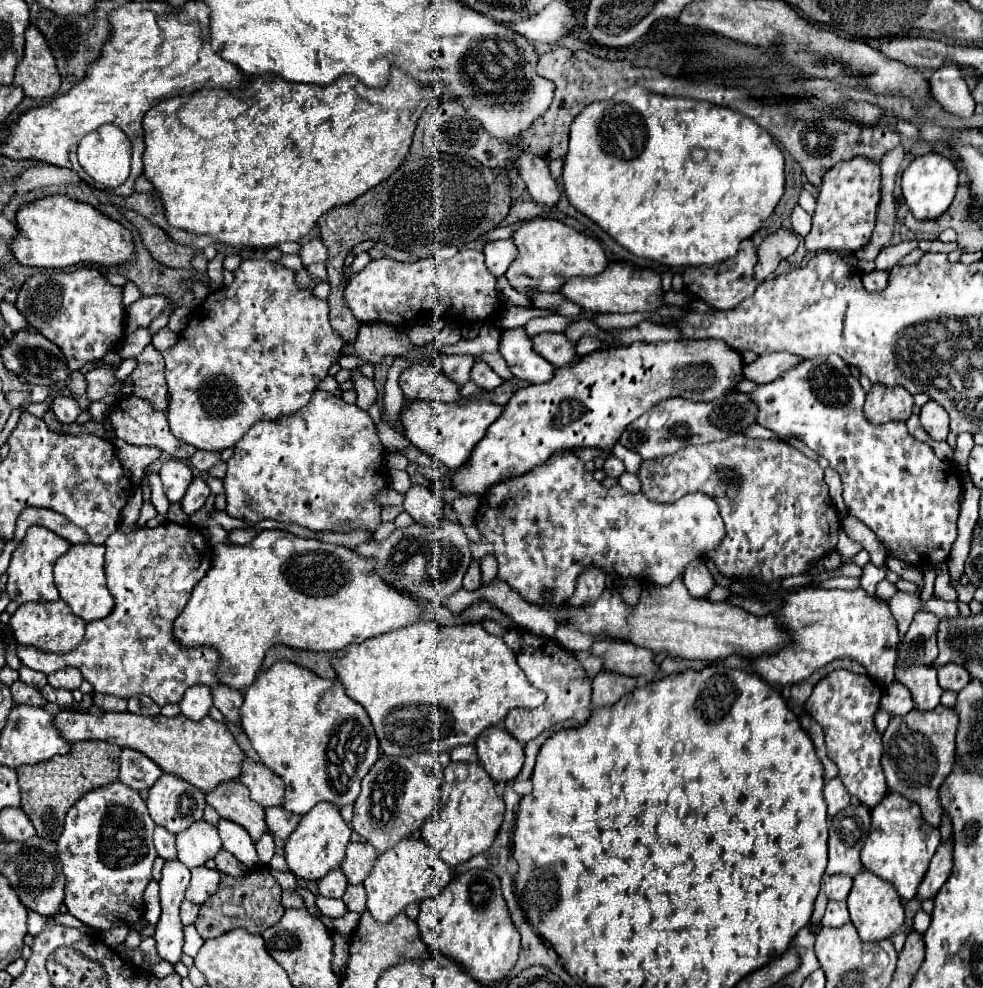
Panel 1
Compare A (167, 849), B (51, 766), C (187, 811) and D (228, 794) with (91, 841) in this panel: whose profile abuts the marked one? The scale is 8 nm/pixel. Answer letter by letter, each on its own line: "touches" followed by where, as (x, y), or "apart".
A: touches (153, 840)
B: touches (78, 799)
C: touches (148, 813)
D: apart

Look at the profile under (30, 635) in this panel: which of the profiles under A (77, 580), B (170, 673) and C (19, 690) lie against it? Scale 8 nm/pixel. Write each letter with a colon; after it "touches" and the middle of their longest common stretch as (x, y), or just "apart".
A: touches (72, 611)
B: touches (54, 653)
C: apart

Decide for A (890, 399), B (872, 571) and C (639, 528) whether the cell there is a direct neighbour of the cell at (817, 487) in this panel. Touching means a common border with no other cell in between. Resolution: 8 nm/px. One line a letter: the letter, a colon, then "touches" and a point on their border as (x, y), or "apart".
A: apart
B: apart
C: touches (687, 494)

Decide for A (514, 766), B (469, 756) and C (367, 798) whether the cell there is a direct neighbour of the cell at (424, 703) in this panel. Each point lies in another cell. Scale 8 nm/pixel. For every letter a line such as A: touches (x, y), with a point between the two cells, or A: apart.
A: touches (486, 728)
B: touches (461, 745)
C: touches (405, 754)

